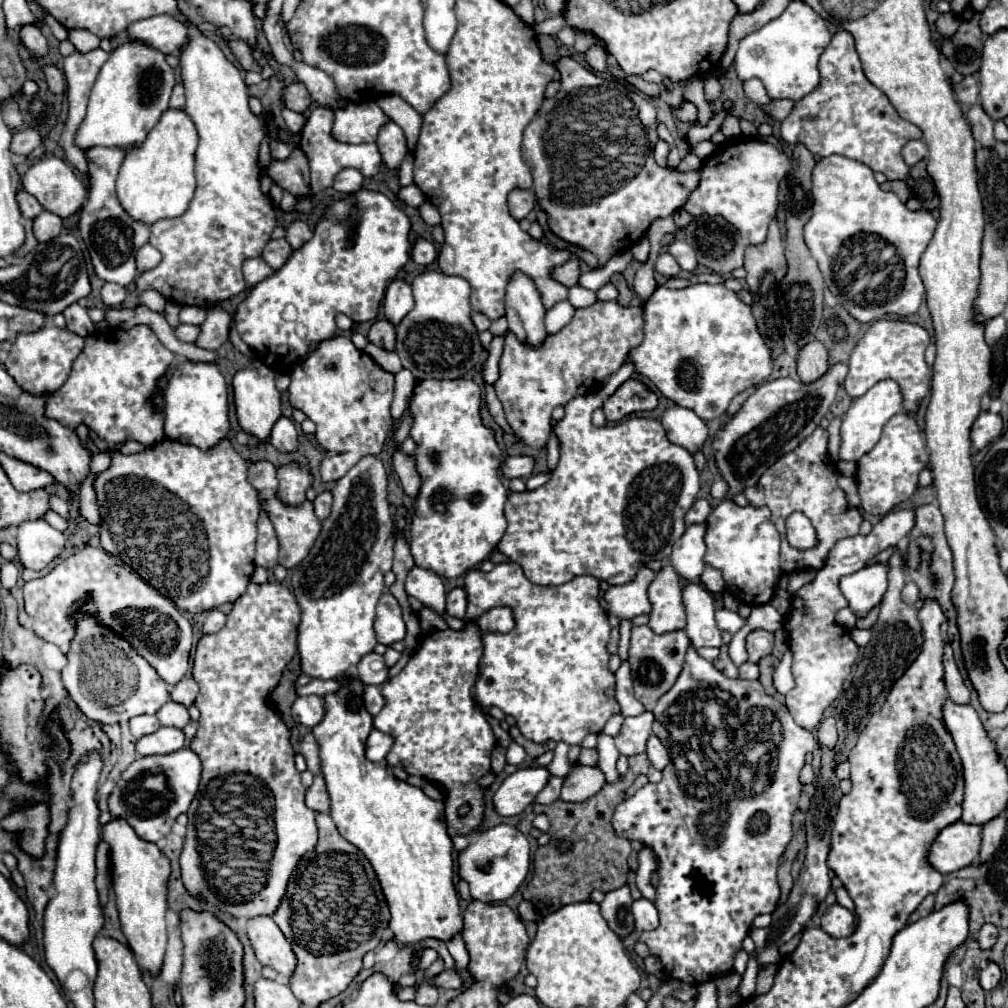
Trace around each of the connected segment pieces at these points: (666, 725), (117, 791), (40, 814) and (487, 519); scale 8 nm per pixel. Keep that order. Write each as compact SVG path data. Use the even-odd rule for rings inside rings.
M690 645L688 651L686 651L686 661L684 661L684 667L682 667L682 673L678 675L674 687L664 693L654 709L654 733L660 737L660 741L664 743L664 747L670 751L670 763L666 765L664 769L664 779L660 783L646 783L642 789L638 789L630 799L624 799L616 811L614 811L614 817L612 817L612 827L616 831L618 837L628 837L628 839L638 839L642 841L646 847L650 847L654 853L656 853L656 859L658 859L658 875L660 875L660 883L658 883L658 889L656 889L656 909L660 913L660 927L654 929L654 931L648 931L648 933L642 933L640 935L640 941L644 941L650 949L650 955L656 955L660 957L666 973L674 979L680 979L684 983L690 983L690 985L700 985L704 981L710 981L722 973L728 973L732 969L732 961L734 961L734 953L742 947L742 939L748 935L750 927L752 927L752 921L756 915L760 913L772 913L776 909L776 903L778 903L778 897L780 897L780 887L778 887L778 881L776 881L776 869L778 869L778 861L780 861L780 855L784 853L788 841L792 839L792 815L798 807L798 799L800 799L800 789L802 789L802 783L798 781L798 775L800 775L800 769L804 765L804 759L808 753L812 753L814 749L814 733L796 725L788 707L784 703L780 703L778 699L770 697L764 693L760 681L742 681L742 679L728 679L724 677L710 661L706 661L704 657L698 655L696 647ZM708 703L714 703L714 705L722 705L724 707L724 735L726 735L726 743L720 745L720 743L714 743L712 745L712 739L714 735L720 735L722 729L718 727L712 727L712 737L708 733L708 727L706 727L706 717L702 713L702 709L708 705Z
M184 747L170 755L140 757L122 773L120 781L116 783L108 799L108 805L114 817L120 815L128 819L128 823L134 827L140 839L156 843L172 829L176 817L188 811L190 801L198 791L198 781L200 781L200 759L192 749Z
M34 805L22 811L14 811L2 821L2 827L10 833L20 835L20 847L32 855L40 857L44 853L44 835L48 825L48 807L46 805Z
M422 379L414 387L408 413L412 415L410 437L416 443L414 459L422 477L418 495L412 499L410 523L410 549L414 563L424 569L436 571L440 577L460 577L478 567L496 549L506 531L504 503L508 489L502 483L502 451L494 439L494 431L484 427L482 417L482 391L472 379Z

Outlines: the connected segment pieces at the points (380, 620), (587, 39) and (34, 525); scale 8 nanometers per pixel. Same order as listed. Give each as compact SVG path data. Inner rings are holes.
M386 591L378 601L374 629L376 629L376 639L384 645L390 645L394 641L402 641L406 635L402 607L390 591Z
M574 29L576 31L576 43L574 43L574 49L578 53L586 53L592 45L594 45L594 37L586 31L580 31L580 29Z
M26 521L18 527L18 557L28 569L40 571L66 549L64 533L50 527L46 521Z

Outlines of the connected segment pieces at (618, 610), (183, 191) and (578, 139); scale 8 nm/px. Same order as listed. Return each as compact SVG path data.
M642 567L632 583L626 585L614 585L604 593L604 599L610 609L612 601L612 615L620 619L632 619L636 615L648 615L650 613L650 603L646 589L654 581L656 573L648 567Z
M166 109L148 137L130 147L116 179L116 195L134 219L154 223L156 219L182 215L194 195L194 151L198 131L184 109Z
M560 57L554 65L562 75L560 91L554 99L546 99L540 109L540 115L554 113L554 119L534 119L530 123L522 141L522 157L532 171L534 193L548 215L550 231L580 249L592 251L598 257L600 269L612 255L630 249L640 241L654 219L668 217L678 211L684 205L684 199L688 199L688 191L696 187L700 171L696 169L686 175L686 187L680 187L682 175L678 171L656 165L652 149L658 141L658 121L656 107L648 97L636 91L634 97L630 97L618 81L602 79L572 57Z

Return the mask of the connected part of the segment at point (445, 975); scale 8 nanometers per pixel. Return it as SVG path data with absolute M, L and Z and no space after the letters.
M446 969L446 971L438 973L438 975L432 979L432 983L434 983L436 987L442 987L442 989L460 989L460 987L462 987L460 975L458 975L456 971L452 971L452 969Z

